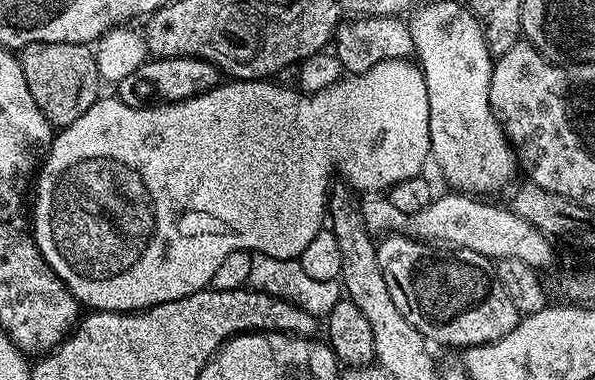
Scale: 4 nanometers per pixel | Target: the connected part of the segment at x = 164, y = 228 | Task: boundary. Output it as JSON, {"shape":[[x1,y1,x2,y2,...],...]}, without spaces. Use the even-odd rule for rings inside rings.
{"shape":[[410,59,377,62,377,66,373,66,369,70,344,75,337,83,329,85,328,88,322,88,320,92,312,92,310,94,302,90,296,90,294,87,292,87,293,89,278,88,277,85,271,83,275,82,272,82,267,78,261,80,232,79,230,82,220,82,215,88,209,89,208,92,199,93,196,96,189,97,188,100,159,102,157,103,159,105,157,105,156,108,145,108,149,106,137,106,141,108,134,108,133,105,126,104,123,100,107,100,107,98,101,98,93,106,89,106,89,110,85,110,85,114,81,114,81,118,77,118,77,122,73,122,68,128,62,129,62,131,52,139,51,148,43,158,43,163,37,173,37,179,34,181,33,188,41,188,41,183,43,183,45,192,49,192,49,190,53,188,53,184,57,182,57,178,59,178,61,182,67,182,67,180,71,178,71,182,77,184,75,218,59,216,61,220,67,222,67,228,69,228,69,236,71,236,71,240,69,240,67,244,63,244,61,240,57,240,57,250,55,250,55,252,57,252,57,254,77,254,77,256,73,256,73,258,77,258,77,262,69,262,69,264,77,264,77,272,81,272,81,276,79,276,79,274,75,274,75,276,67,276,67,280,65,281,65,278,61,278,61,282,65,282,67,289,78,298,82,305,85,305,88,309,96,312,138,312,144,308,152,308,158,304,173,302,177,298,185,298,189,294,197,294,198,292,204,291,204,289,212,283,218,267,221,266,222,262,224,262,229,254,243,249,247,249,247,251,252,254,272,256,275,260,294,260,301,254,301,250,305,243,305,234,320,231,320,229,324,227,325,213,329,208,329,185,332,183,331,171,333,171,334,168,344,176,340,177,342,177,342,179,346,181,356,193,383,194,393,186,397,186,397,182,405,182,409,178,420,175,420,173,424,171,423,167,425,167,426,164,429,164,429,157,431,154,431,139,429,138,429,98,427,97,427,91,425,90,423,69,419,67,418,63,412,62]]}

